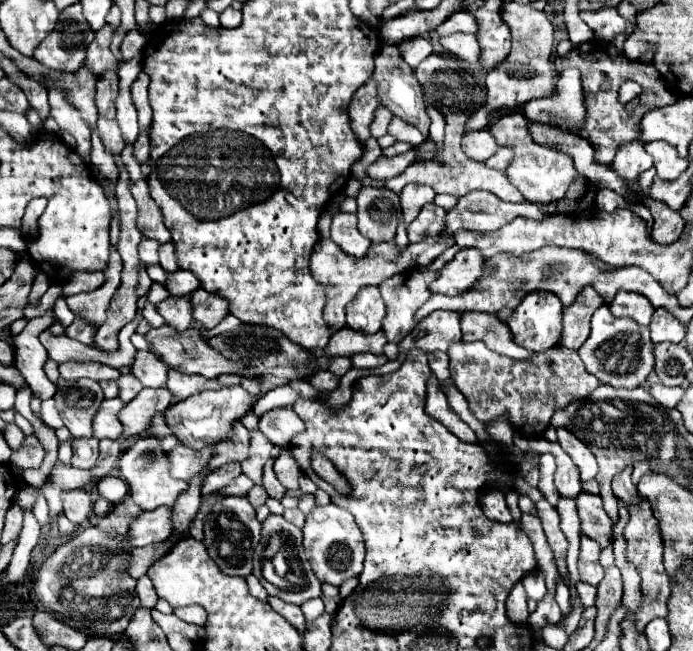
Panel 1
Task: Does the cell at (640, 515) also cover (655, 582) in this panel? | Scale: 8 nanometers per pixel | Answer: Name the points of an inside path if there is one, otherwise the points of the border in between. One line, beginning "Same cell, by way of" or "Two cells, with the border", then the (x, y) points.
Same cell, by way of (643, 533), (652, 547), (651, 578)

